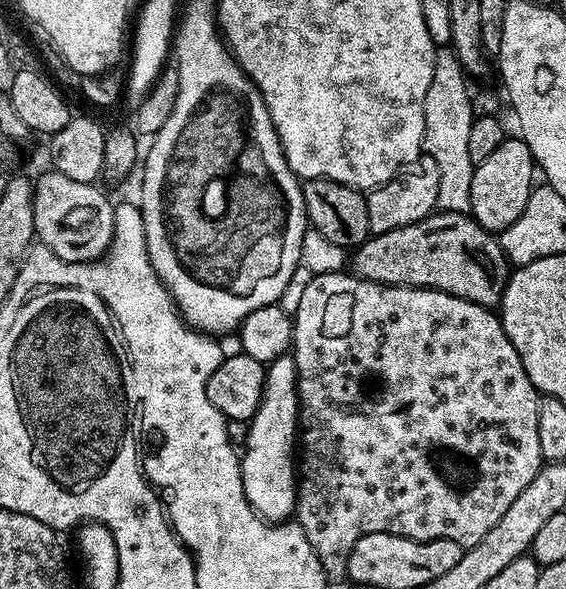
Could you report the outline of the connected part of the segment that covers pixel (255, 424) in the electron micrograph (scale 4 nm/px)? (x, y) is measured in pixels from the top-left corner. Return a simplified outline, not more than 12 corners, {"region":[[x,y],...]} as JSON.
{"region":[[266,366],[240,454],[246,499],[271,524],[295,513],[298,369]]}

